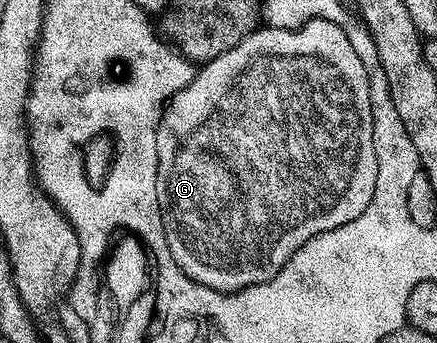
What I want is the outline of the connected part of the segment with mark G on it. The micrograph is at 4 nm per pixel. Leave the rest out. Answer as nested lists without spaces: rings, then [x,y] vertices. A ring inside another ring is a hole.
[[[316,17],[298,26],[297,29],[272,29],[269,27],[255,28],[247,33],[245,39],[236,47],[232,47],[228,51],[224,51],[224,55],[216,55],[216,59],[205,62],[195,72],[192,83],[188,83],[188,87],[184,87],[175,97],[167,101],[165,109],[162,111],[162,118],[158,124],[156,131],[156,159],[158,160],[158,212],[162,214],[162,222],[164,223],[164,231],[168,239],[168,247],[172,251],[172,259],[176,259],[178,268],[183,273],[187,273],[196,285],[203,285],[209,289],[215,289],[221,293],[236,293],[239,289],[246,289],[250,285],[259,285],[268,279],[272,279],[282,269],[282,264],[290,258],[300,247],[304,247],[304,243],[308,243],[308,239],[312,239],[316,235],[320,235],[324,231],[332,231],[336,227],[340,227],[344,223],[348,223],[352,219],[356,219],[356,215],[360,215],[364,211],[364,207],[368,207],[368,203],[372,199],[372,195],[376,191],[376,151],[372,147],[372,103],[370,102],[370,74],[364,71],[364,63],[360,63],[360,55],[356,55],[356,51],[352,47],[352,43],[348,43],[348,35],[344,35],[344,31],[340,31],[340,27],[336,23],[326,21],[323,17]]]

